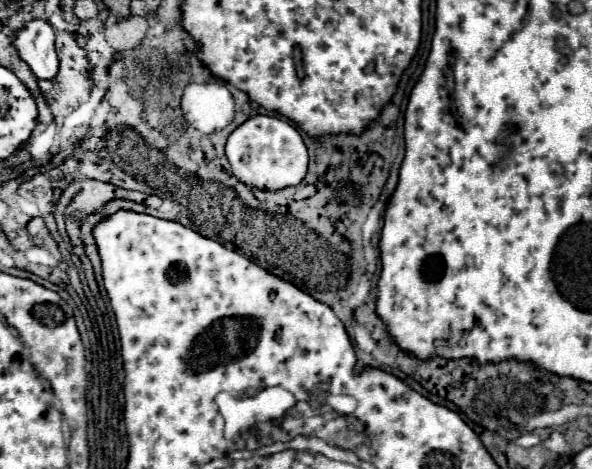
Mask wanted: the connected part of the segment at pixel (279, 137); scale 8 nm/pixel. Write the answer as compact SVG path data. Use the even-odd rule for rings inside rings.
M256 114L240 124L228 138L226 158L234 176L250 188L280 190L286 186L296 186L304 180L308 170L308 148L300 132L280 116Z

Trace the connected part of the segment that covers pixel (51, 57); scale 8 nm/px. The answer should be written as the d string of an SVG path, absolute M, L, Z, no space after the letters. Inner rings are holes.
M44 20L28 22L14 40L20 58L32 68L36 78L54 80L58 76L58 58L54 52L54 30Z

